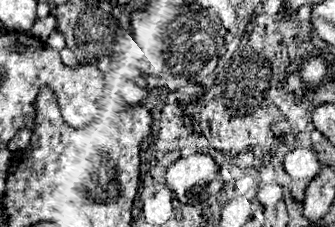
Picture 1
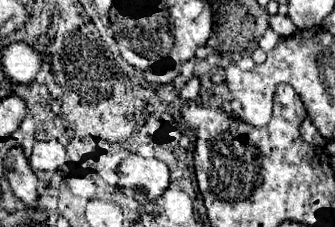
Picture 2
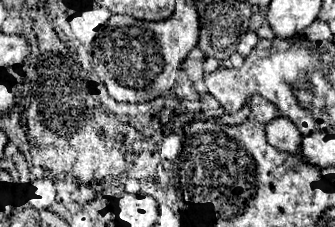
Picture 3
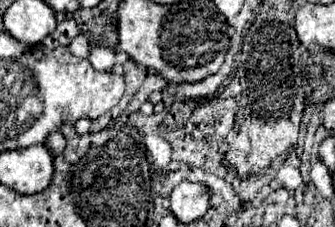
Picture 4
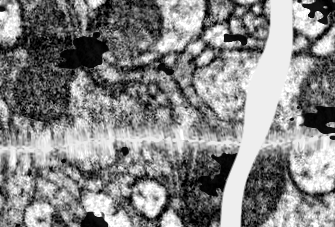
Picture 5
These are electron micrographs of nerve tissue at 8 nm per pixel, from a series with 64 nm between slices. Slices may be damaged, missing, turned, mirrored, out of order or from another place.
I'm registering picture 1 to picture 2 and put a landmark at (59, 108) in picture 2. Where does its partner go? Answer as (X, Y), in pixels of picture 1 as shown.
(279, 119)

